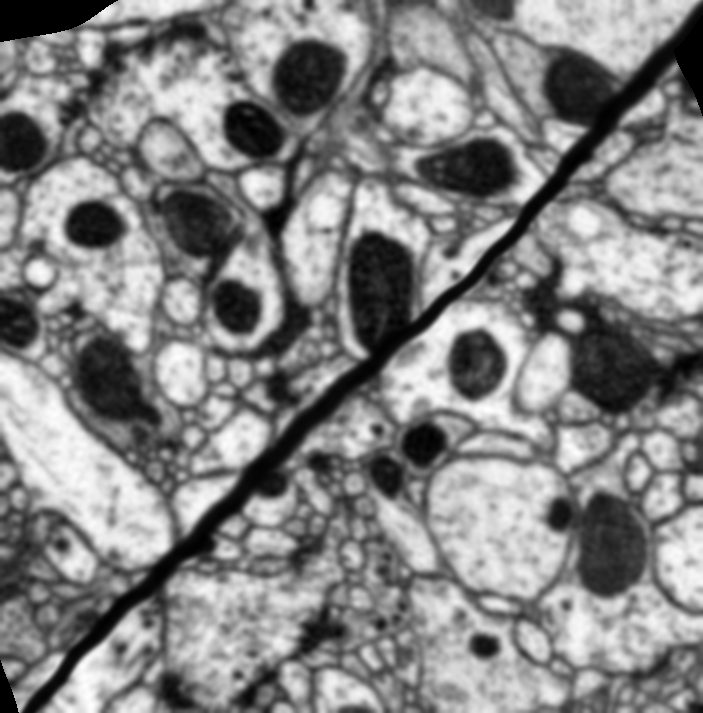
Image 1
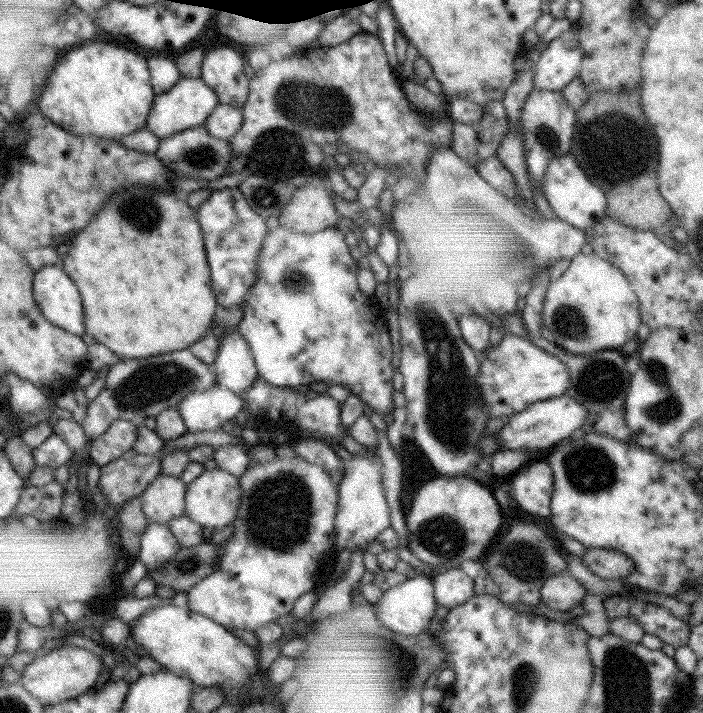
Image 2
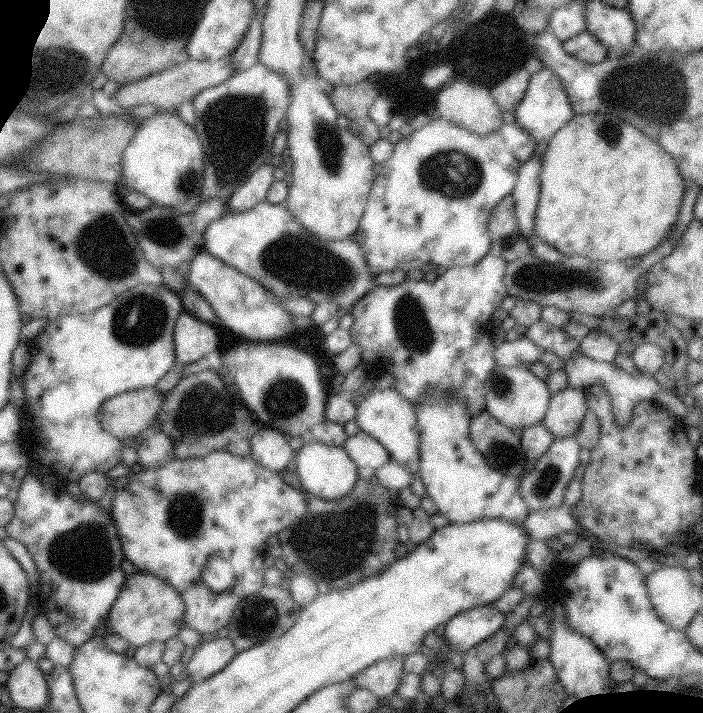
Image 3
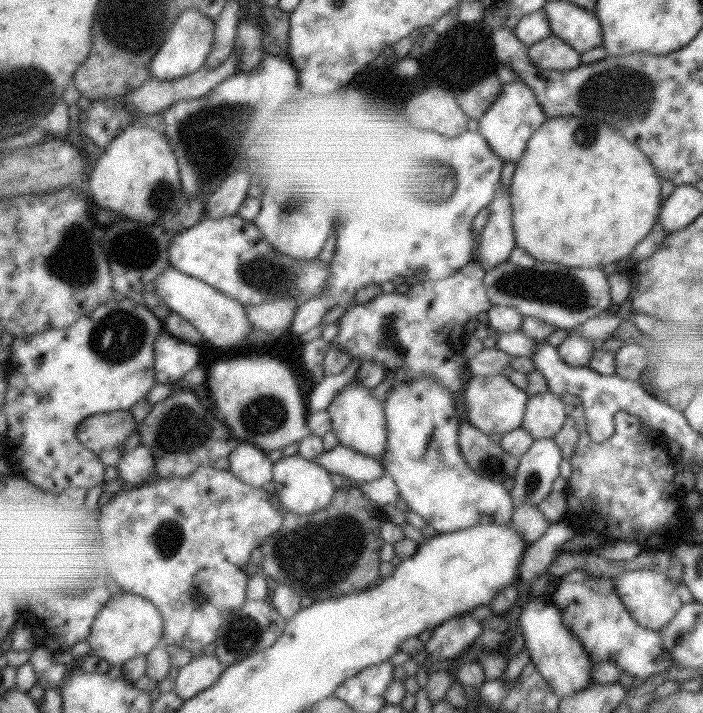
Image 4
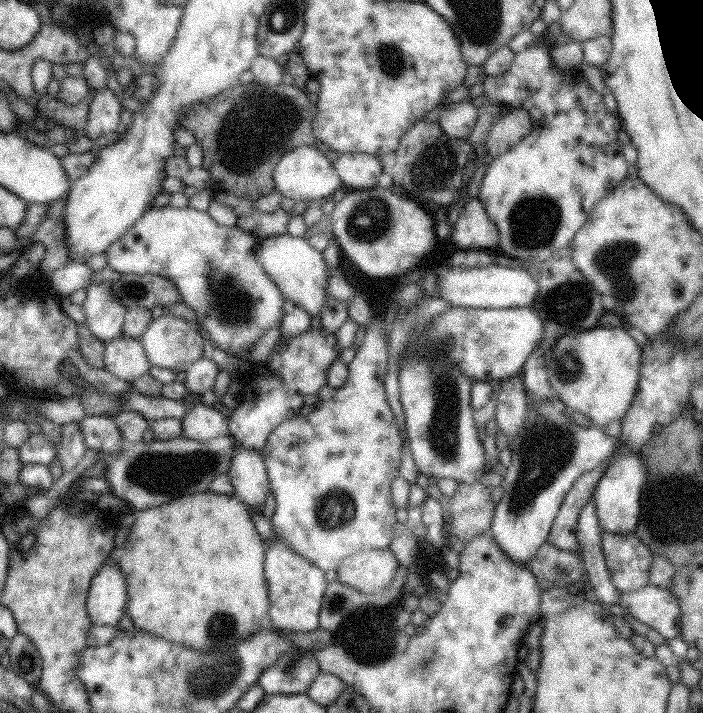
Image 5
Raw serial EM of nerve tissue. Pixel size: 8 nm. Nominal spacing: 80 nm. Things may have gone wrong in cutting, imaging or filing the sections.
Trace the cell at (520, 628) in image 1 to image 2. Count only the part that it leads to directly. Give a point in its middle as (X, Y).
(59, 302)

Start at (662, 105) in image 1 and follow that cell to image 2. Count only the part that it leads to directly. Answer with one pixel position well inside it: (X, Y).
(560, 63)

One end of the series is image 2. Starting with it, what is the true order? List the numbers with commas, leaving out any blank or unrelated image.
2, 5, 4, 3, 1

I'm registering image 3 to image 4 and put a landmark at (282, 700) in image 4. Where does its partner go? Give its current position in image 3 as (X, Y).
(295, 686)

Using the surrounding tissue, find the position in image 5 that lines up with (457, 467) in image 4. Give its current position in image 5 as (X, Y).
(175, 268)

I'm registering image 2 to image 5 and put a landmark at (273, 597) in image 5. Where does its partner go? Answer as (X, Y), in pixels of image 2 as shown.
(206, 228)

